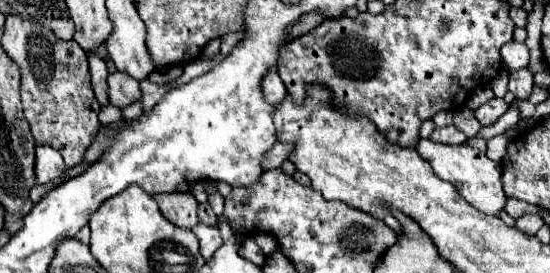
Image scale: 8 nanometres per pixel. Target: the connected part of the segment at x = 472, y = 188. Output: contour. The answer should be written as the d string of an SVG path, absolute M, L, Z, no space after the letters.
M421 140L417 144L419 154L435 168L435 174L441 180L447 180L455 186L455 190L479 212L483 214L491 214L491 216L499 216L499 212L503 210L507 196L503 194L501 188L501 170L499 164L489 160L483 152L479 152L477 148L471 148L469 144L461 144L461 146L447 146L447 144L437 144L431 140Z

